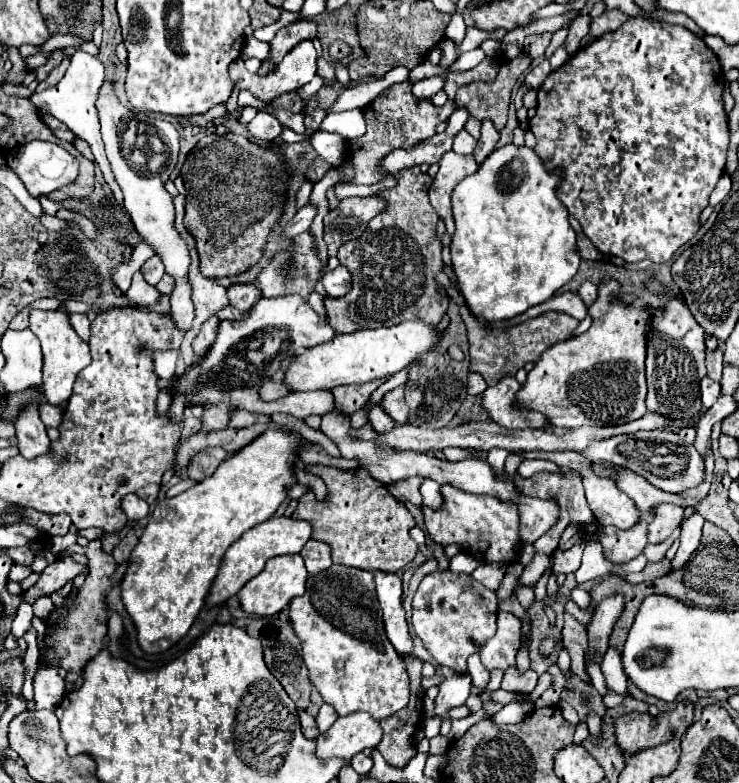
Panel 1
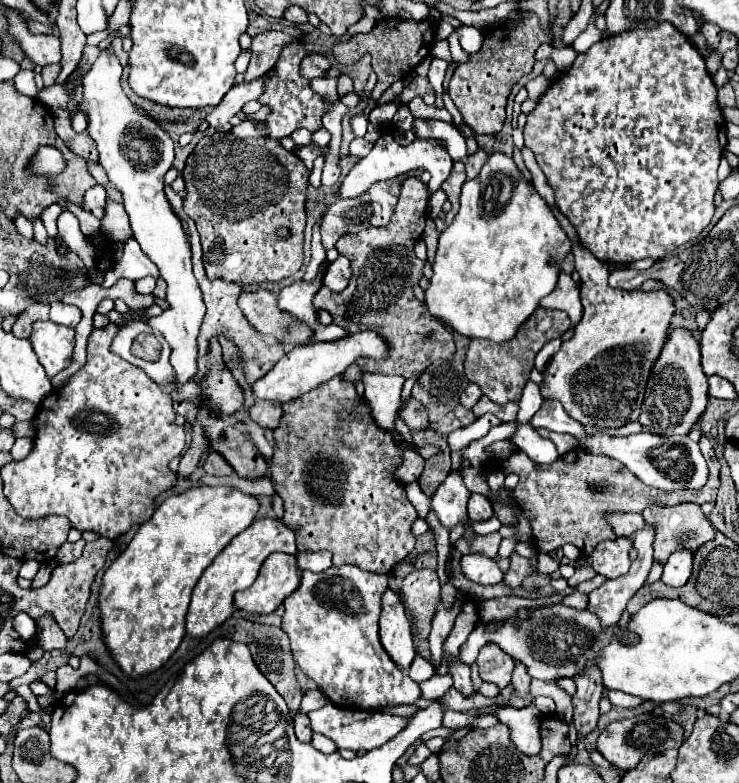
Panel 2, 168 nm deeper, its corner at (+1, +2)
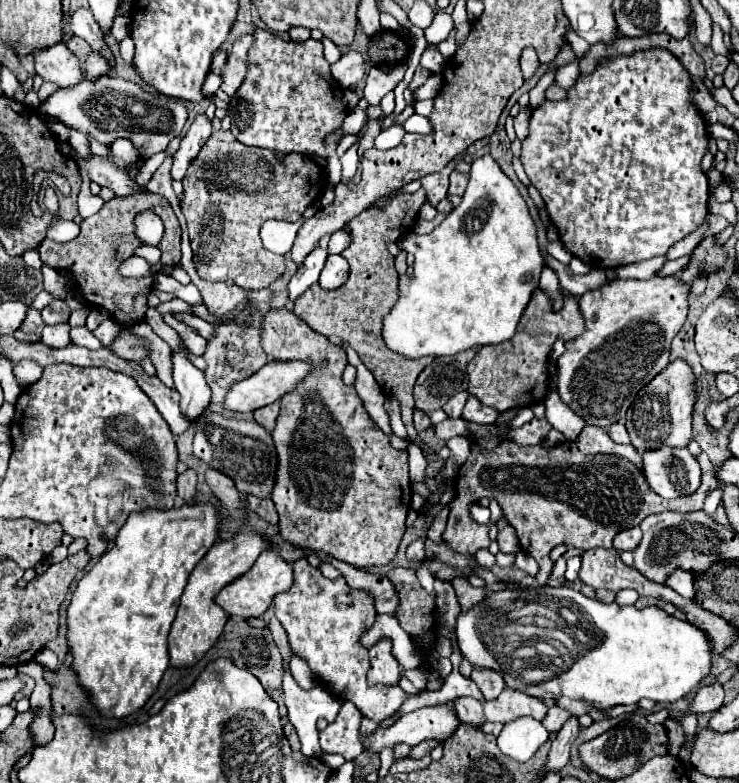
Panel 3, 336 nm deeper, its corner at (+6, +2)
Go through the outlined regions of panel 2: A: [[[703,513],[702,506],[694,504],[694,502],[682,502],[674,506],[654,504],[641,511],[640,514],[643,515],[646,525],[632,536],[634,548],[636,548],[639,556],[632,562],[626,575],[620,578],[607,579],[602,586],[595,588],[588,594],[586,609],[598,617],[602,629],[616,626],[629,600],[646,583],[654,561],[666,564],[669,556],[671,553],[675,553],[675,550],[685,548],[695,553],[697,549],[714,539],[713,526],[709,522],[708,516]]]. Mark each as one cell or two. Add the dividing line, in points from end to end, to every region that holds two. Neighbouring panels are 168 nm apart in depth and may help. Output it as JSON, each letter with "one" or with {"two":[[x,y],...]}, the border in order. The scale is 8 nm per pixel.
{"A":{"two":[[646,525],[651,524],[655,528],[654,540],[652,542],[654,560]]}}

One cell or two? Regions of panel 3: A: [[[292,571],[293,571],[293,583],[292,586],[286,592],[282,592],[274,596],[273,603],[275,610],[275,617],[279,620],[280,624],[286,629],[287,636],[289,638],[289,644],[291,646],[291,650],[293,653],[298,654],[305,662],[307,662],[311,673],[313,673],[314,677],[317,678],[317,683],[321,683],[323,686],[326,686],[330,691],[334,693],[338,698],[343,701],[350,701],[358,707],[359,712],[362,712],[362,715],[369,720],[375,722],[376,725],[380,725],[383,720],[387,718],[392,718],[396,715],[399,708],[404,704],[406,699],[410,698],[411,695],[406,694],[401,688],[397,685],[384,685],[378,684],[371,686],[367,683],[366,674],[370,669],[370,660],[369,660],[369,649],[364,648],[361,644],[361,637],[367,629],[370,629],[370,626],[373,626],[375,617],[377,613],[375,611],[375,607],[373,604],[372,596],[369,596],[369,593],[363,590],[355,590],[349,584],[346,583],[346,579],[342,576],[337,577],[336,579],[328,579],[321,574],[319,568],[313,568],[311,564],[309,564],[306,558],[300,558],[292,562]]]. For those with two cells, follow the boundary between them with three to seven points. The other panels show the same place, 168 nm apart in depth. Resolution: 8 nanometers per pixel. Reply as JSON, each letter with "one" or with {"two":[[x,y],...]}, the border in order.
{"A":"one"}

